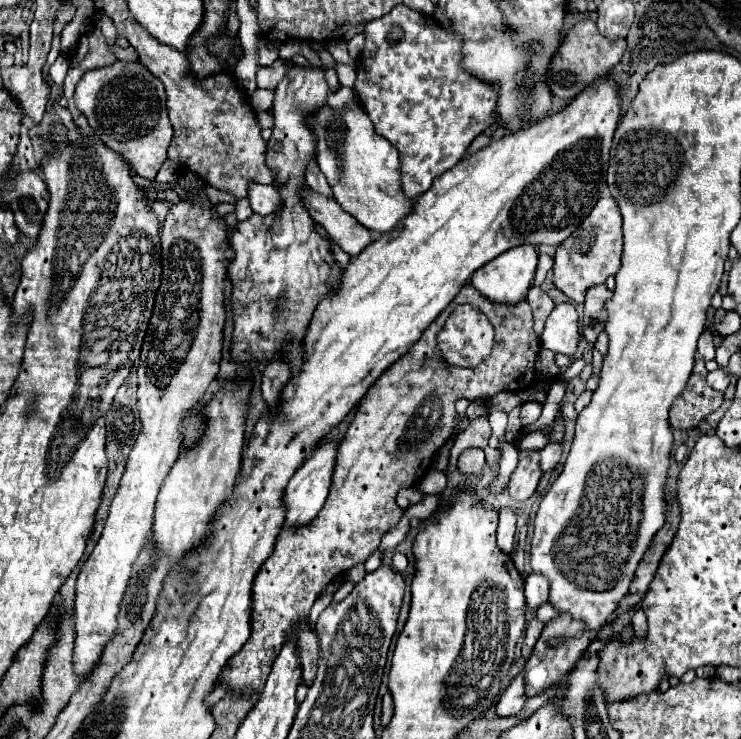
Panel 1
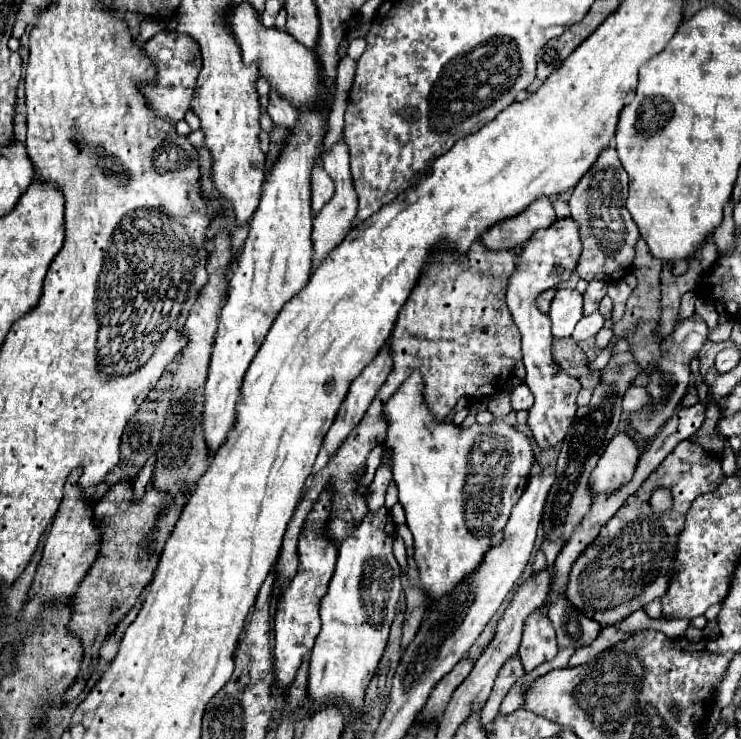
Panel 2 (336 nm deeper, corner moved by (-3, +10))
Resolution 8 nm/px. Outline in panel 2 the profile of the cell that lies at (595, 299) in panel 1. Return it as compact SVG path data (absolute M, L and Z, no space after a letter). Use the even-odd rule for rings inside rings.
M591 280L585 294L583 294L583 314L589 316L591 312L595 312L605 294L607 294L607 284L599 282L599 280Z

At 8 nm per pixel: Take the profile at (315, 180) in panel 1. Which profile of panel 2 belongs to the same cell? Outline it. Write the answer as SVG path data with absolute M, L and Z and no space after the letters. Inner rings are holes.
M269 90L269 104L267 104L267 112L271 116L273 122L277 122L279 126L283 126L285 130L289 130L295 122L297 122L297 110L275 90Z

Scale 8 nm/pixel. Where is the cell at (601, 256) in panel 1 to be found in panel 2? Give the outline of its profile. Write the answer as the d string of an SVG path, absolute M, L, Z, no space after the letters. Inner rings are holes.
M609 146L601 150L595 164L577 182L569 198L571 218L575 218L581 224L581 234L583 234L583 254L575 268L579 278L587 282L603 280L607 284L615 284L631 268L639 230L625 208L625 200L627 200L627 172L623 170L615 148Z

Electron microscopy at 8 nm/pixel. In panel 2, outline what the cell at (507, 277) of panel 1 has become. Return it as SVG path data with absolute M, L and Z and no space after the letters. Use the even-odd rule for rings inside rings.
M537 198L517 216L507 218L505 222L497 222L489 230L485 230L481 242L491 250L519 248L523 242L527 242L527 238L531 238L535 230L551 226L551 222L555 220L557 216L551 198Z

